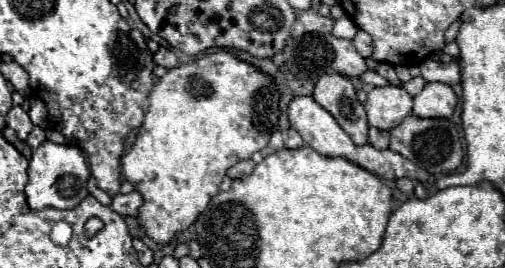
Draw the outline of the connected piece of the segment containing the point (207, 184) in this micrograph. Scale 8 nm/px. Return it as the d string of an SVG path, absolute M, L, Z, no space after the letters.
M226 50L172 68L154 84L150 92L150 108L136 134L136 142L128 154L122 156L122 174L144 200L138 210L138 222L154 242L170 244L176 234L190 228L220 192L220 182L226 176L226 170L240 160L252 158L254 152L268 144L270 134L278 126L278 100L280 94L270 76Z

